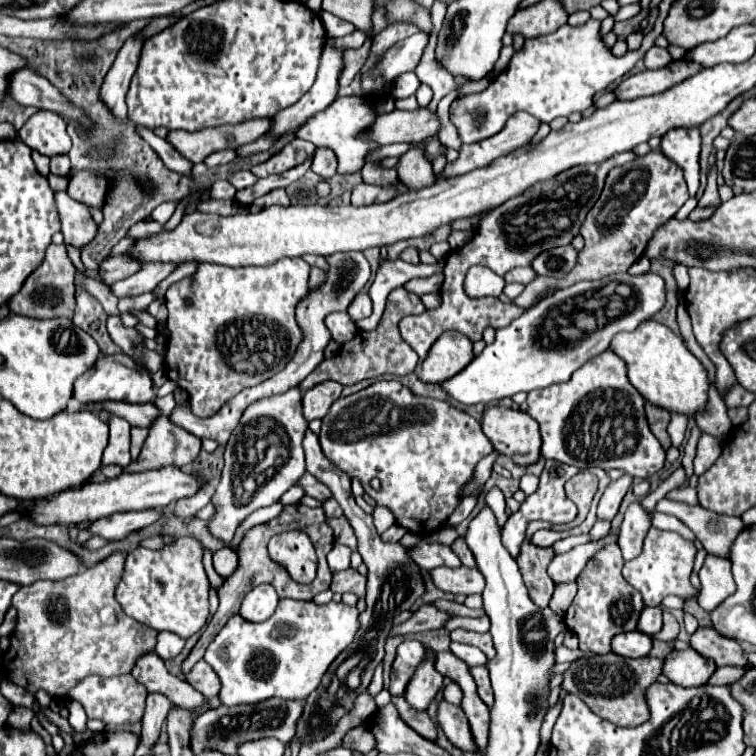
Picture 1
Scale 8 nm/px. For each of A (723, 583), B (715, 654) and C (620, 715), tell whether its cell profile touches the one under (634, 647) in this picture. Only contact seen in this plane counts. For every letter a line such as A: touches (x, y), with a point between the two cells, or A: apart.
A: apart
B: apart
C: touches (627, 657)

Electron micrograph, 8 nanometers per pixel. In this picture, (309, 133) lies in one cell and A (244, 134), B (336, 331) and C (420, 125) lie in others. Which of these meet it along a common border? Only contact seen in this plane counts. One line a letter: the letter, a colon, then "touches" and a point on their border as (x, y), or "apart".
A: apart
B: apart
C: touches (369, 129)

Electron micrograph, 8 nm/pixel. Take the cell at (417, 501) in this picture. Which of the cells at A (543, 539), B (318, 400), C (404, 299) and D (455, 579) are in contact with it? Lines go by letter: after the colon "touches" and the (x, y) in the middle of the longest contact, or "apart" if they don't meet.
A: apart
B: touches (330, 407)
C: touches (387, 376)
D: apart

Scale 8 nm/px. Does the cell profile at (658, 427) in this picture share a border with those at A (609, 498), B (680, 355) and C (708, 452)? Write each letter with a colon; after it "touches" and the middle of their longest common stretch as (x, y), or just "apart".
A: apart
B: touches (659, 408)
C: apart

